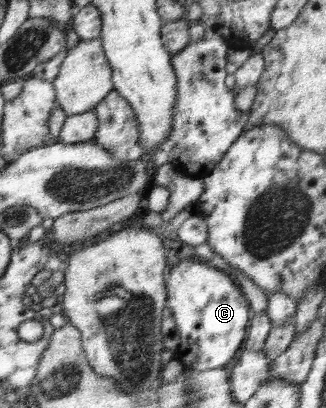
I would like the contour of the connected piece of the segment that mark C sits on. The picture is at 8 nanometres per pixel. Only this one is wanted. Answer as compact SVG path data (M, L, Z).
M183 260L169 272L167 305L172 311L180 335L175 357L184 368L192 370L216 369L234 358L246 334L248 298L234 286L223 271L200 264L202 261Z

